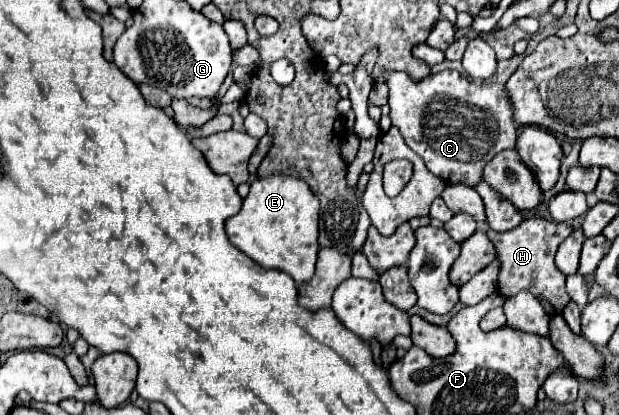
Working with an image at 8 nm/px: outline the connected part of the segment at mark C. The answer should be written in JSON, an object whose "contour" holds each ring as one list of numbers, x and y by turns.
{"contour":[[444,70,422,80,412,80,406,72,382,72,388,86,388,106,392,126,400,130,406,144,424,160,430,172,448,184,474,186,482,178,482,168,498,152,514,148,516,124,512,122,508,94,502,84,472,82,458,70]]}

